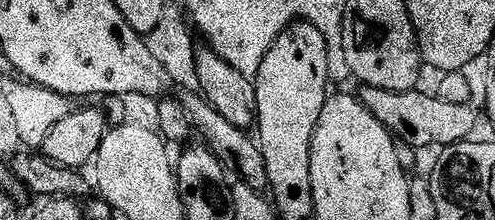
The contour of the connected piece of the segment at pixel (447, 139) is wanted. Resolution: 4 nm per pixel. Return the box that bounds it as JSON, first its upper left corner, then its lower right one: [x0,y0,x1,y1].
[356,85,479,151]

